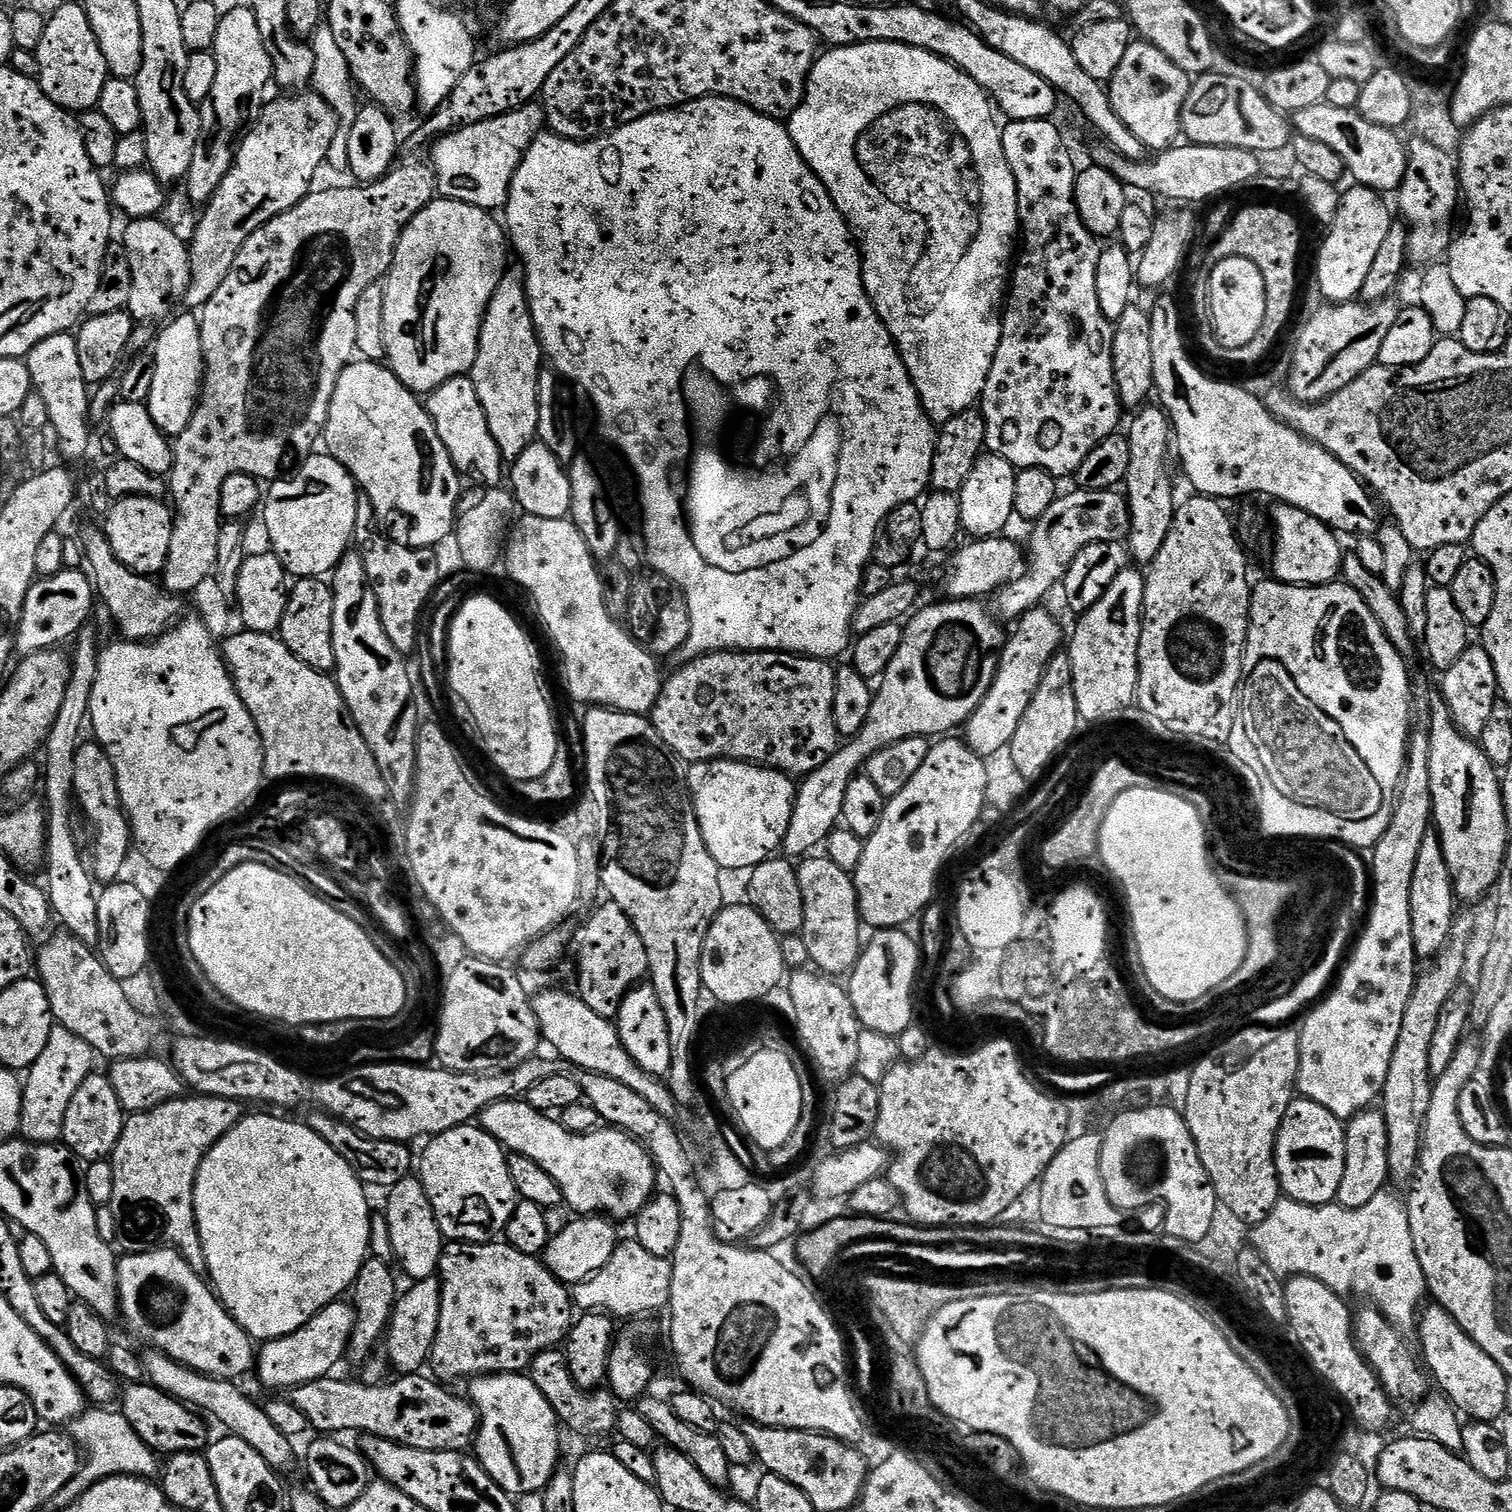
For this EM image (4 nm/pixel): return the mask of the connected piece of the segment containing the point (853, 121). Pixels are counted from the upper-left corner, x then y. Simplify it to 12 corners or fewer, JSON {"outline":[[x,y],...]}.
{"outline":[[829,47],[786,127],[920,406],[976,408],[1020,219],[987,94]]}

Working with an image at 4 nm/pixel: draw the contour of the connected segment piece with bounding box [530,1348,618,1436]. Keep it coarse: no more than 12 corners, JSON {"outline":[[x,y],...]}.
{"outline":[[563,1351],[532,1360],[534,1386],[561,1425],[580,1436],[615,1429],[611,1391],[580,1388]]}

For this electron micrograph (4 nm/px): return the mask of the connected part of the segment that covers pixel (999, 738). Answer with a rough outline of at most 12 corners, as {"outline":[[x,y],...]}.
{"outline":[[1043,606],[1015,621],[966,725],[982,757],[1014,730],[1062,648]]}

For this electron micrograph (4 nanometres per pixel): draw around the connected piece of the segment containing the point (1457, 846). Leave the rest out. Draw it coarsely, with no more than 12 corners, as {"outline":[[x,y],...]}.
{"outline":[[1430,710],[1432,823],[1461,901],[1495,889],[1510,846],[1502,780]]}

